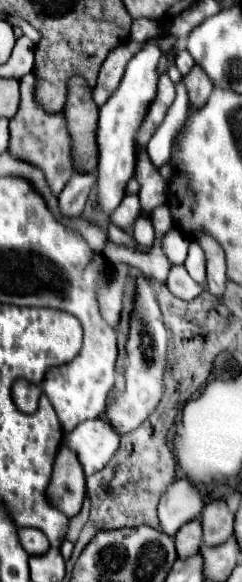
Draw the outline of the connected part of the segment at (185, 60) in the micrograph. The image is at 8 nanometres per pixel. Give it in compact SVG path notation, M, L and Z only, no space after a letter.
M180 50L178 56L176 56L176 66L178 70L182 72L182 76L186 76L190 72L190 68L194 66L194 60L192 60L192 54L188 50Z

